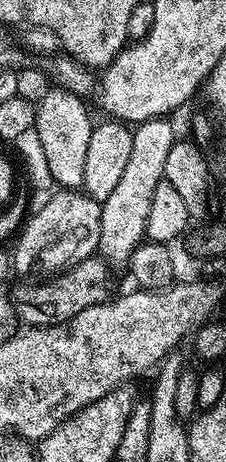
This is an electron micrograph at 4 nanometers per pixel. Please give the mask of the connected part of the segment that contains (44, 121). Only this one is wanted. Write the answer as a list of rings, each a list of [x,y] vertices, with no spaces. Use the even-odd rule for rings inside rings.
[[[53,88],[36,106],[36,131],[46,153],[47,166],[55,184],[64,191],[76,191],[84,184],[86,150],[90,144],[90,135],[94,124],[88,118],[85,98],[76,97],[70,91]]]

